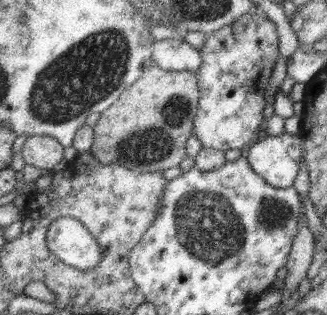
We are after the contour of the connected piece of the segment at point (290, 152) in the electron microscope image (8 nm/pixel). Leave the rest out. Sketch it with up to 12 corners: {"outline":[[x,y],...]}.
{"outline":[[300,134],[251,145],[252,168],[270,185],[289,188],[298,172]]}

